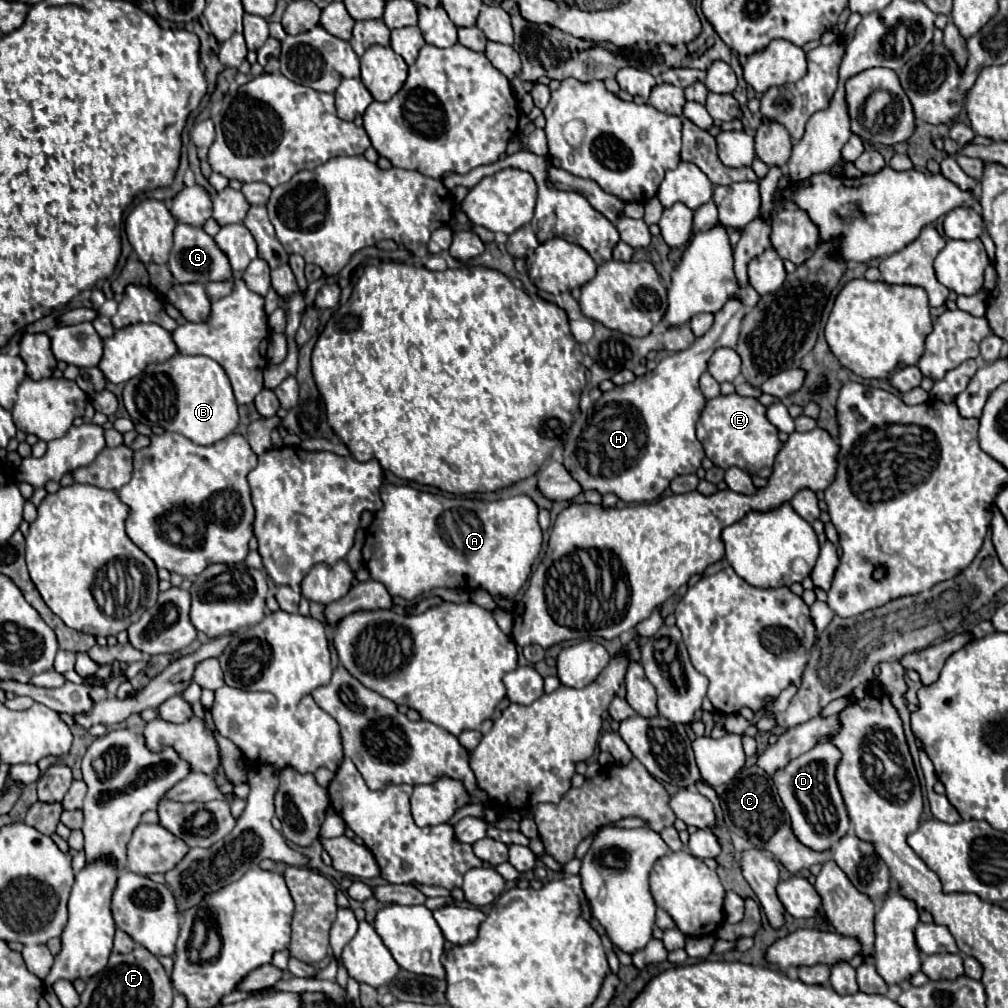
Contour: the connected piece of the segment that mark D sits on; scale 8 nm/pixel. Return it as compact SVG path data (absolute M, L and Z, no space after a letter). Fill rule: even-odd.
M826 742L814 746L806 754L800 754L798 758L792 758L772 776L778 794L790 814L794 834L812 850L830 850L844 834L850 832L850 818L836 782L838 762L840 750L836 750L832 742Z

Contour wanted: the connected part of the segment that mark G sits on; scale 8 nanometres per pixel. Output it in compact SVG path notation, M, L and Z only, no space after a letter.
M178 224L174 230L174 248L168 260L168 268L176 282L186 284L186 282L200 282L208 284L214 280L226 280L230 278L230 264L228 258L222 254L222 250L216 246L216 242L202 230L190 224Z

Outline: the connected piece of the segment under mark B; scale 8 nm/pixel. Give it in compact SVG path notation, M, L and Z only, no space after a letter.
M176 354L164 364L150 364L124 386L124 406L132 420L178 432L198 446L210 446L238 426L238 408L222 366L206 356Z

